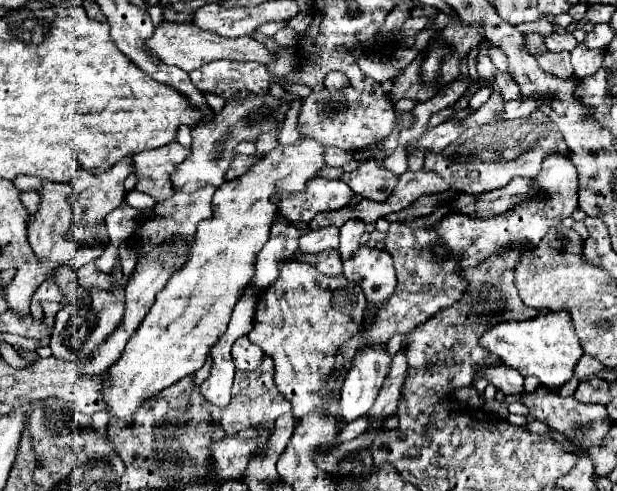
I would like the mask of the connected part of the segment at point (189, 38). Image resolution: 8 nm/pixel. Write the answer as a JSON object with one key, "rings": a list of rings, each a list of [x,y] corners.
{"rings":[[[162,22],[158,28],[154,28],[152,38],[148,38],[148,50],[152,50],[152,54],[156,54],[164,64],[178,66],[186,72],[196,70],[208,62],[214,62],[214,60],[270,64],[276,58],[266,46],[258,44],[252,36],[224,38],[224,36],[218,36],[216,32],[200,30],[196,24],[176,24],[176,22]]]}

